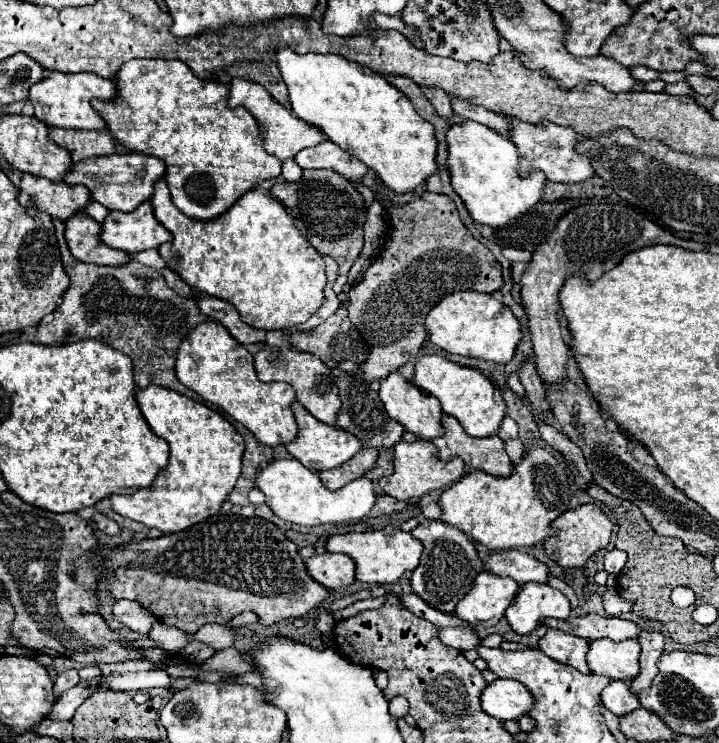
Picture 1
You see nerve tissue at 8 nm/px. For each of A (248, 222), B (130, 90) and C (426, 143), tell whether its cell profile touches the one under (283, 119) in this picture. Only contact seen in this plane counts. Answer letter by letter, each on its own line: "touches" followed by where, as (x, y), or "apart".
A: apart
B: touches (255, 119)
C: touches (309, 123)

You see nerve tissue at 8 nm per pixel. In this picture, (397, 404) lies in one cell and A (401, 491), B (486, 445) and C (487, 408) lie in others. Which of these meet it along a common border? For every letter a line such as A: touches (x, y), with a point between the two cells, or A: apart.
A: touches (425, 439)
B: touches (441, 427)
C: touches (429, 395)

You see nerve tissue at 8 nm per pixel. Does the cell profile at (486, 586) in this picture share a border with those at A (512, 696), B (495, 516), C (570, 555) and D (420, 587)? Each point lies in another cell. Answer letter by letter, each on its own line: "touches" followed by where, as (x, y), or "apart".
A: apart
B: apart
C: apart
D: touches (467, 590)

